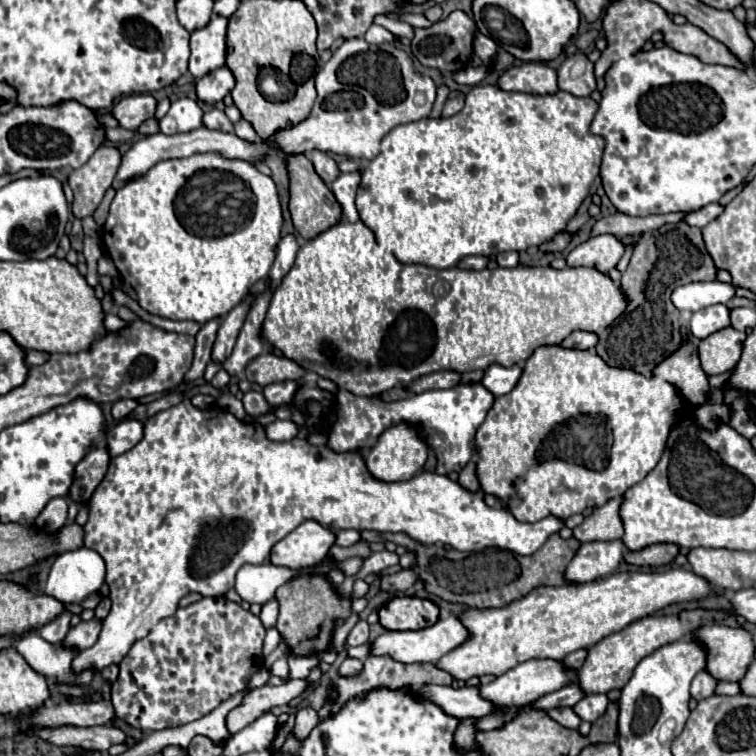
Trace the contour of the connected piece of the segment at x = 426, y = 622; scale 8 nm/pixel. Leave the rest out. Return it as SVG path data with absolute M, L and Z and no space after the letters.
M395 597L379 609L379 623L389 631L425 629L437 623L437 617L437 605L419 597Z

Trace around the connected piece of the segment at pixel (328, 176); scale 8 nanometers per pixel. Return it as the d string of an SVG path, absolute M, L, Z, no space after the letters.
M311 151L311 163L315 165L315 171L325 181L325 185L333 183L333 179L339 175L337 163L325 151Z

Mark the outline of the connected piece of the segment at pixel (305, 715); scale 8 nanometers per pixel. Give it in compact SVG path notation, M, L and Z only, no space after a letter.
M299 709L297 717L295 717L295 727L293 727L293 735L297 735L297 739L307 739L309 731L317 725L317 713L313 709Z

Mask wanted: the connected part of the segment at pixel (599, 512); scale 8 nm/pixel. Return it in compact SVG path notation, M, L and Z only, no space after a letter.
M611 499L603 507L593 509L593 513L585 517L585 521L573 529L573 537L579 543L621 539L623 523L619 521L619 515L617 515L619 505L621 505L621 499Z

